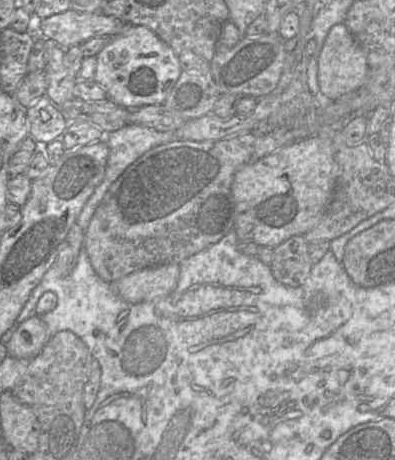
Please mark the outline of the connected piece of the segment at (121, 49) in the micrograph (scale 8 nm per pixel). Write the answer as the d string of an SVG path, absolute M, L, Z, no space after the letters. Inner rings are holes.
M126 24L96 58L93 79L104 88L110 100L126 109L163 104L182 72L174 50L151 29L141 25Z

